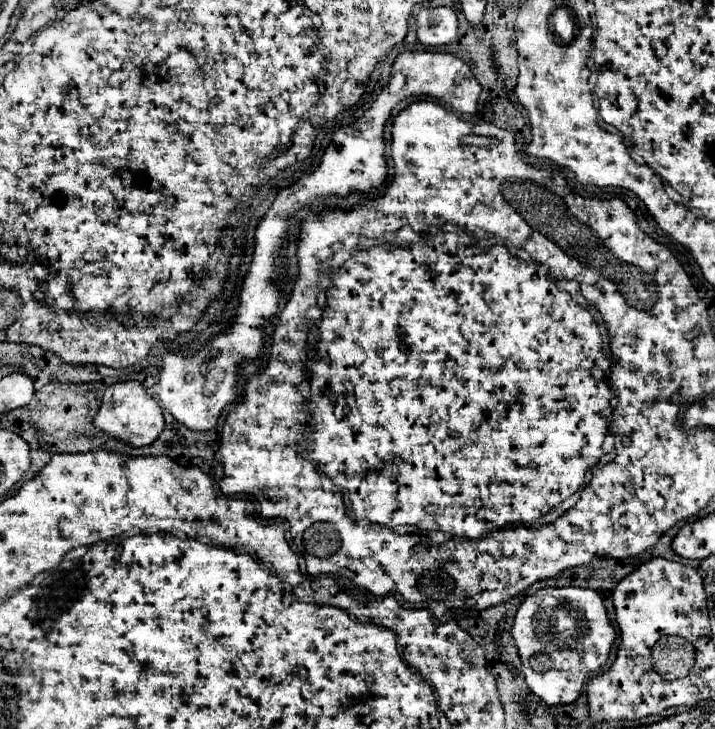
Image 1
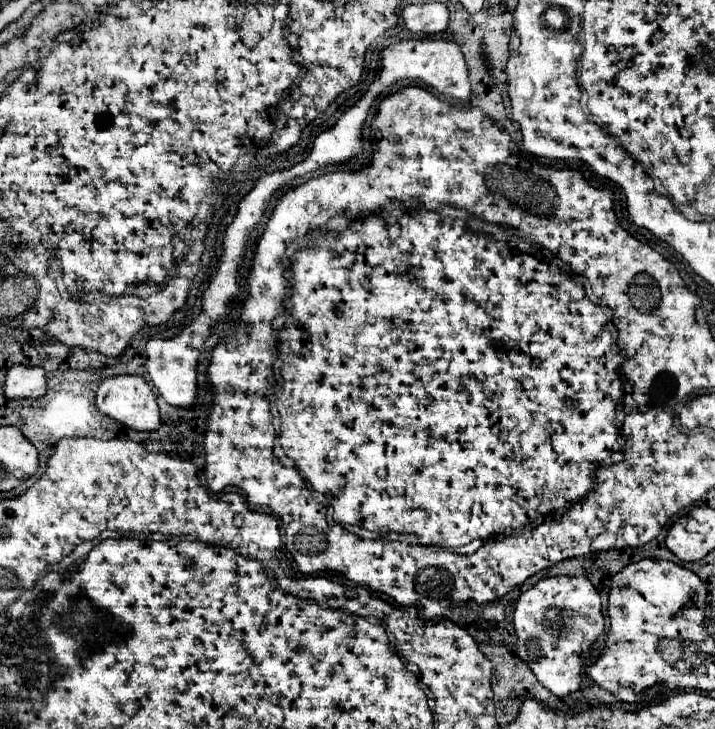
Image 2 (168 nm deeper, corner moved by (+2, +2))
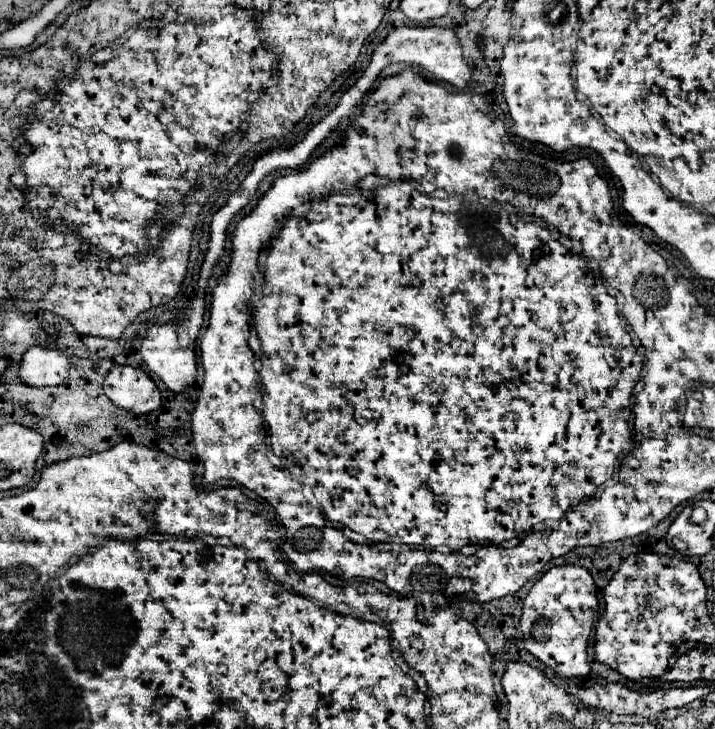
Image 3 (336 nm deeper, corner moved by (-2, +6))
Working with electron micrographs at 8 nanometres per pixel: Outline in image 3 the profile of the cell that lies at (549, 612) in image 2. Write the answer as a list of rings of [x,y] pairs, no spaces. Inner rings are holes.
[[[553,566],[533,584],[523,602],[521,630],[525,650],[559,678],[585,678],[589,674],[587,646],[597,620],[599,596],[591,574],[581,566]]]

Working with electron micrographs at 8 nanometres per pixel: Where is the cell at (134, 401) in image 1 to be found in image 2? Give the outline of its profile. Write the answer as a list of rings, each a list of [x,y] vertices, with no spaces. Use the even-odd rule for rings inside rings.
[[[111,376],[103,378],[103,382],[97,388],[97,408],[115,418],[117,422],[133,428],[133,430],[157,430],[161,426],[159,420],[159,406],[155,400],[153,390],[141,376]]]

